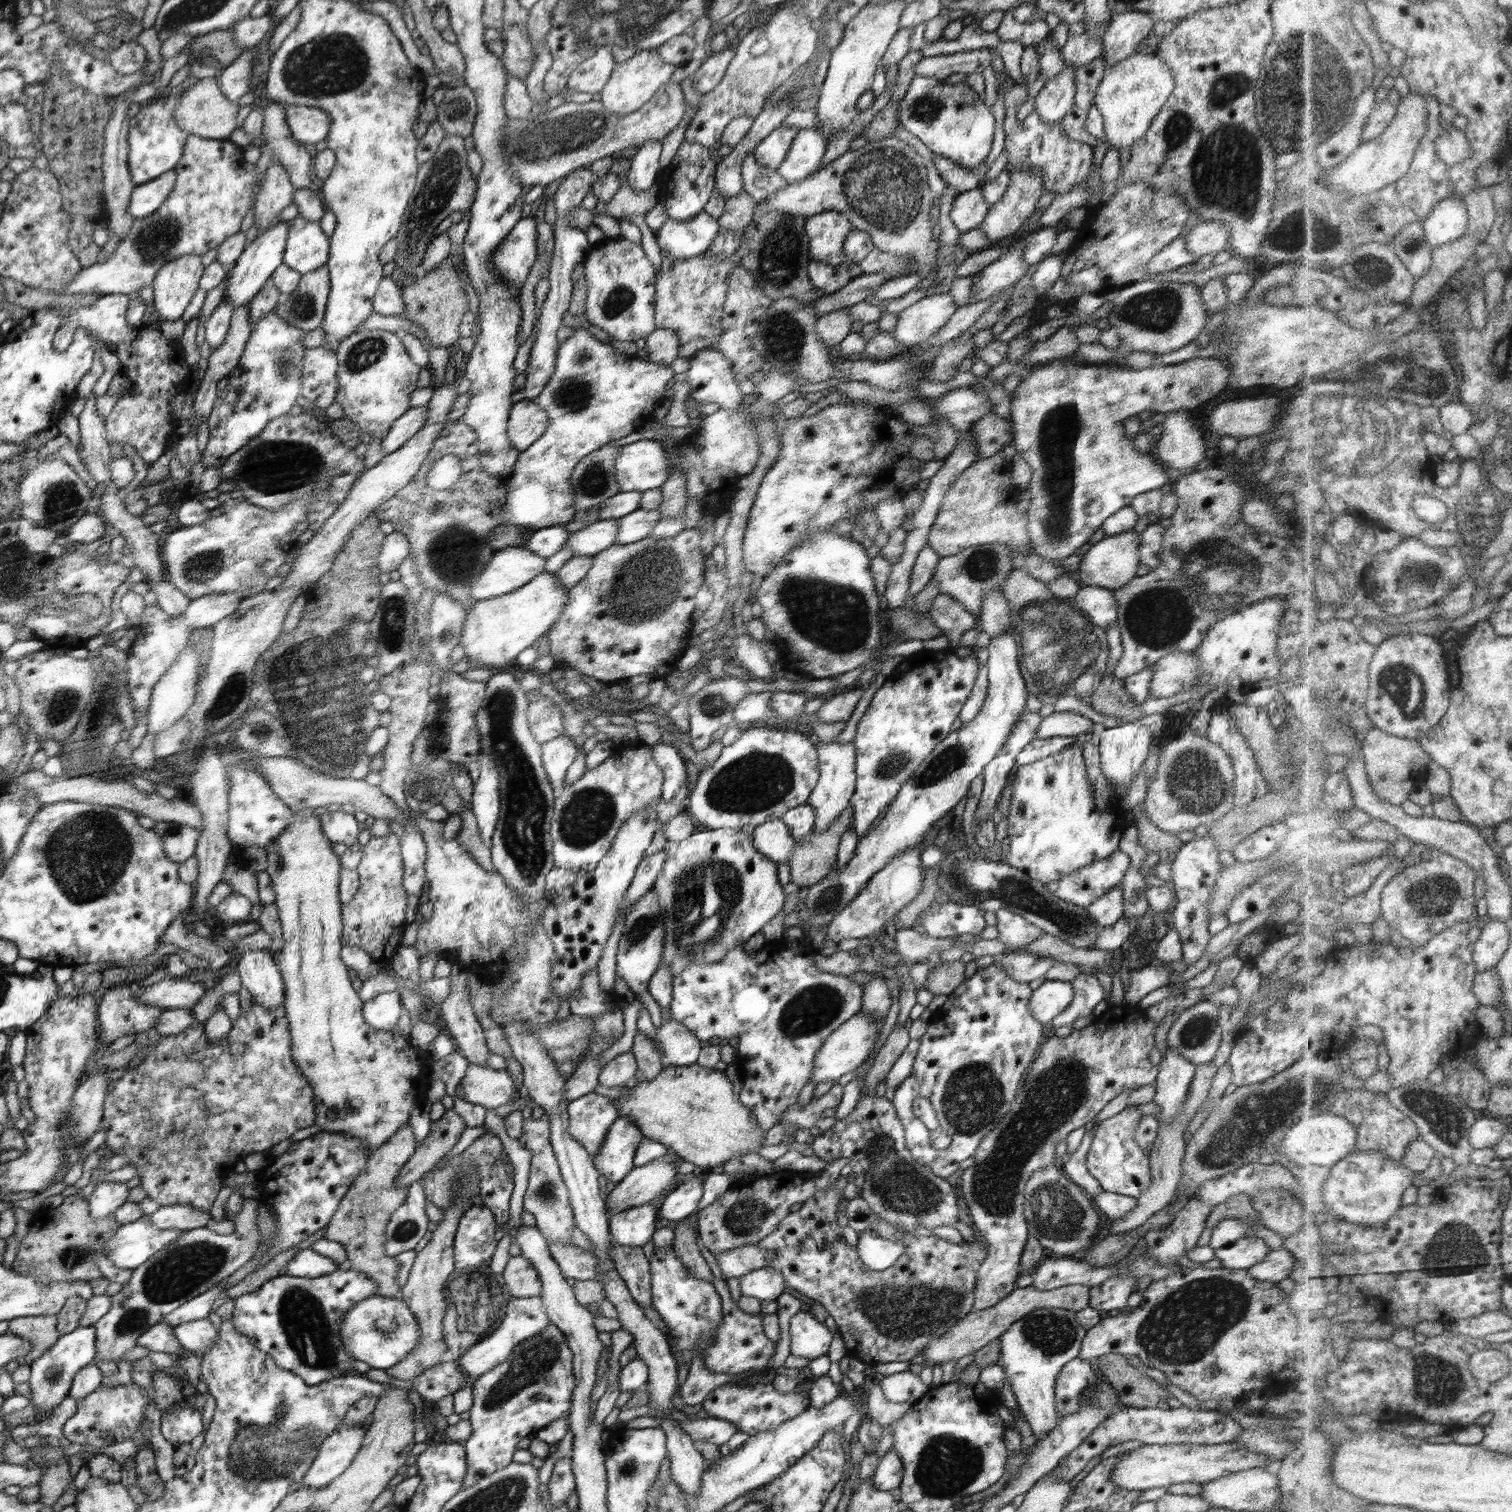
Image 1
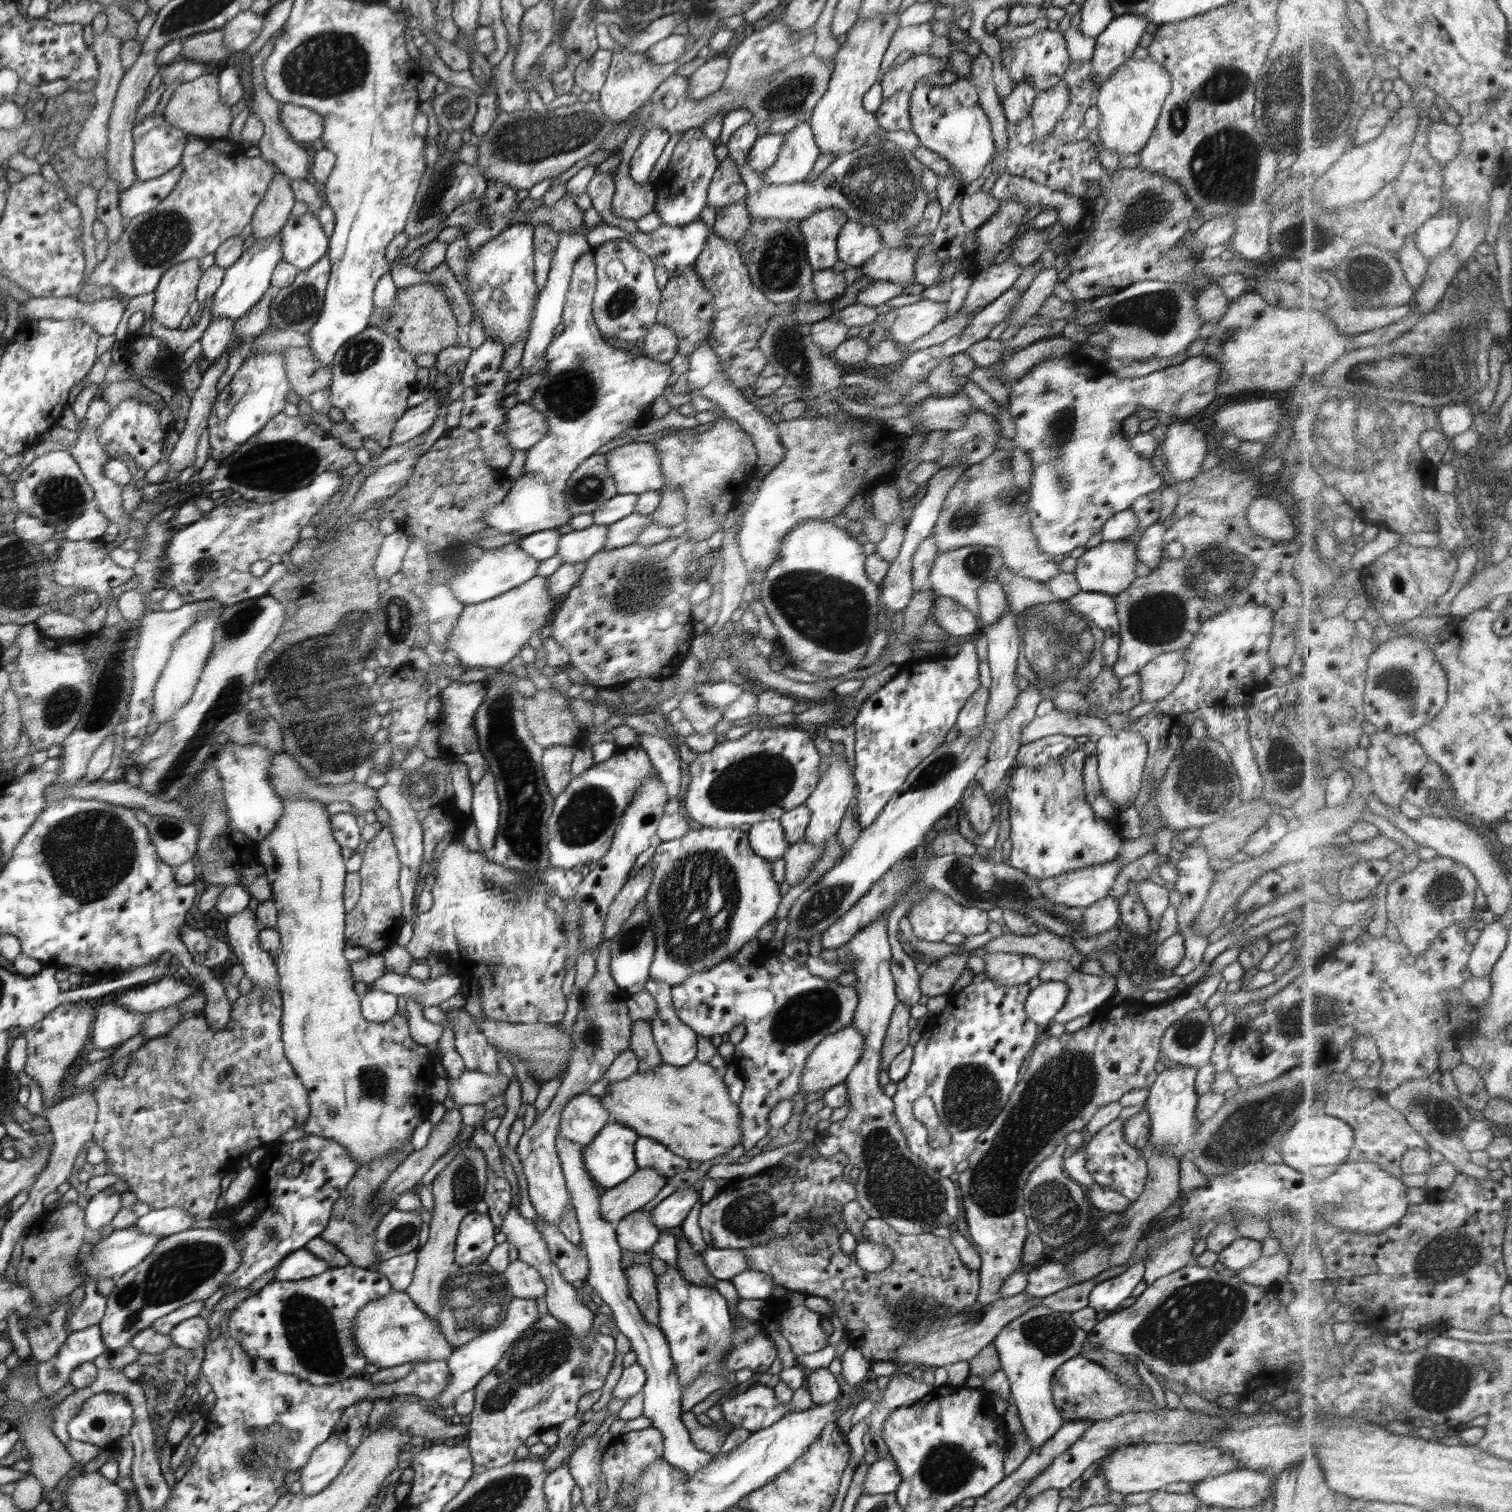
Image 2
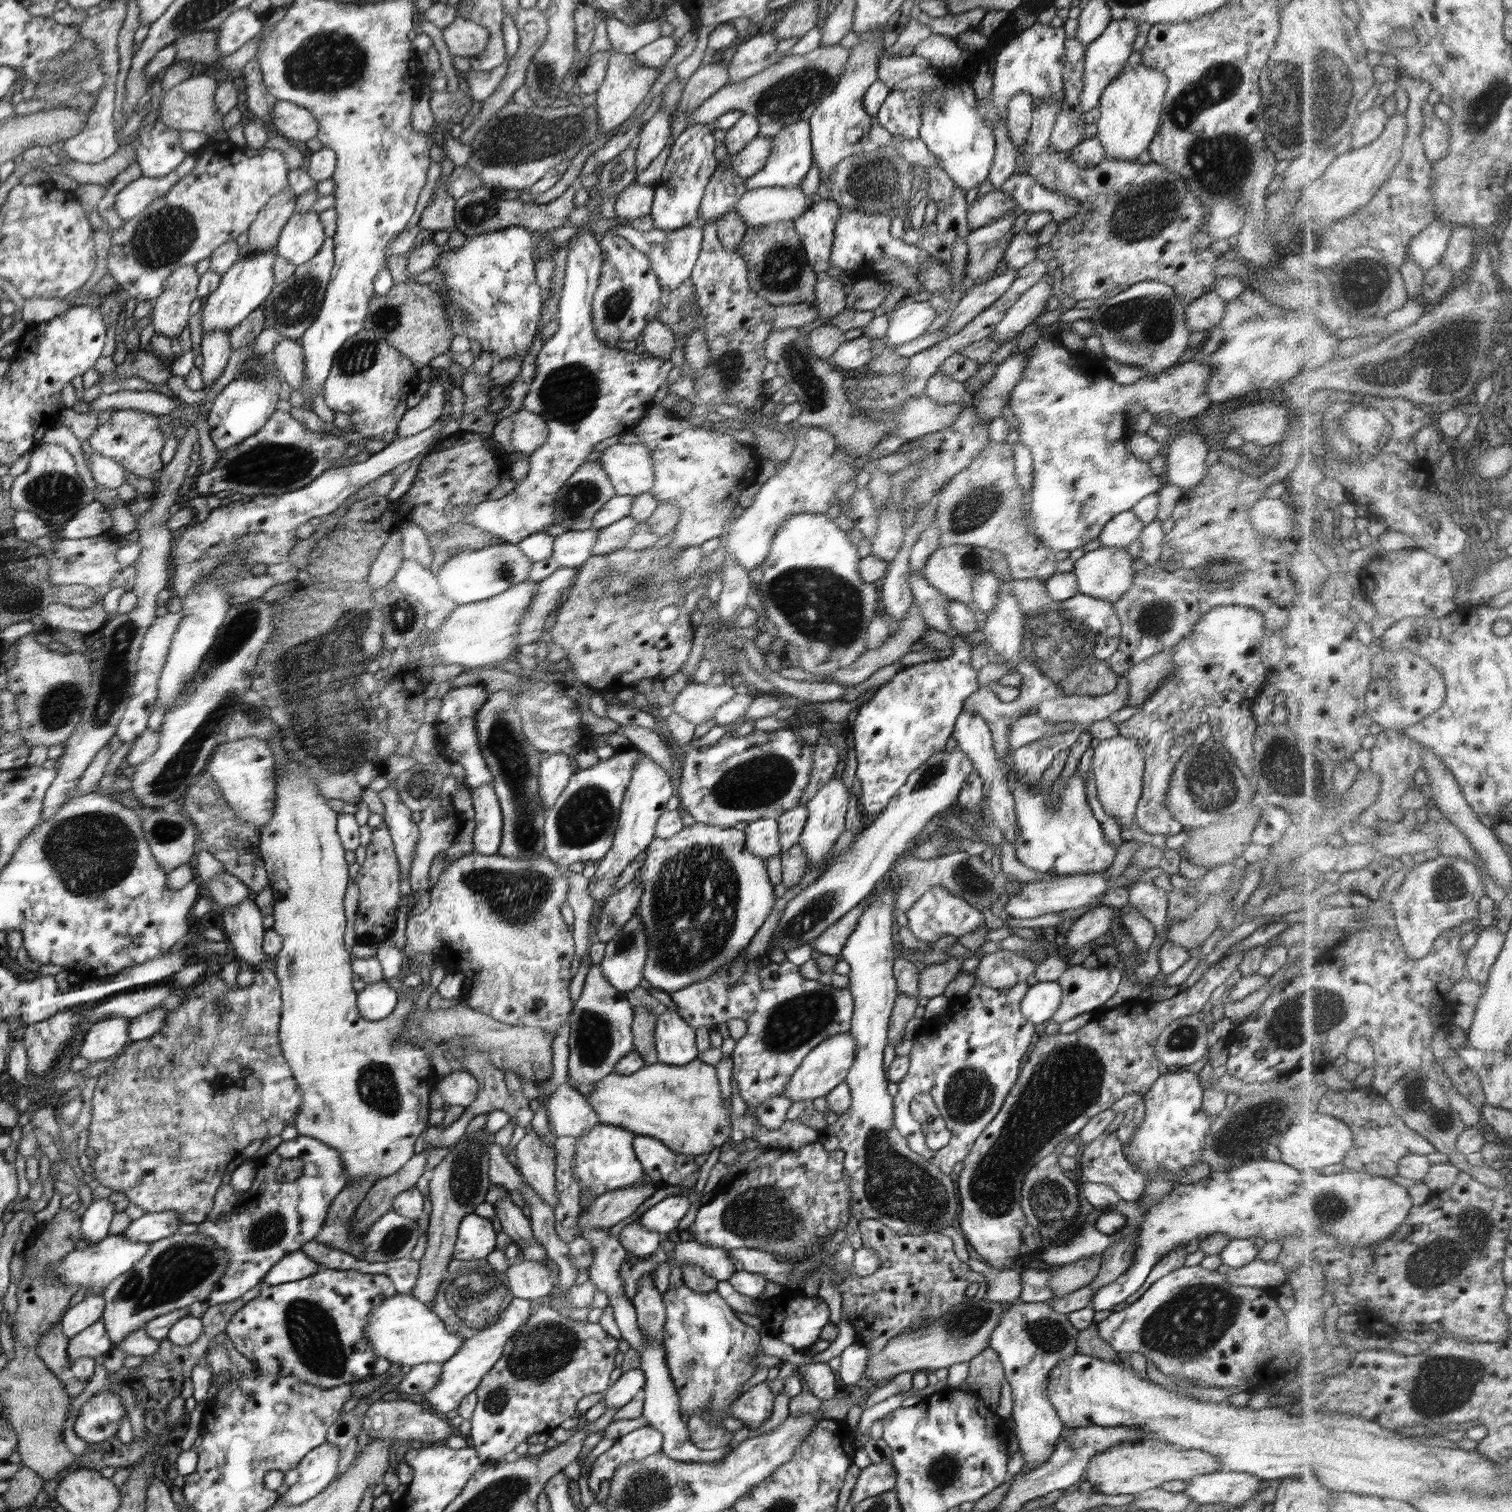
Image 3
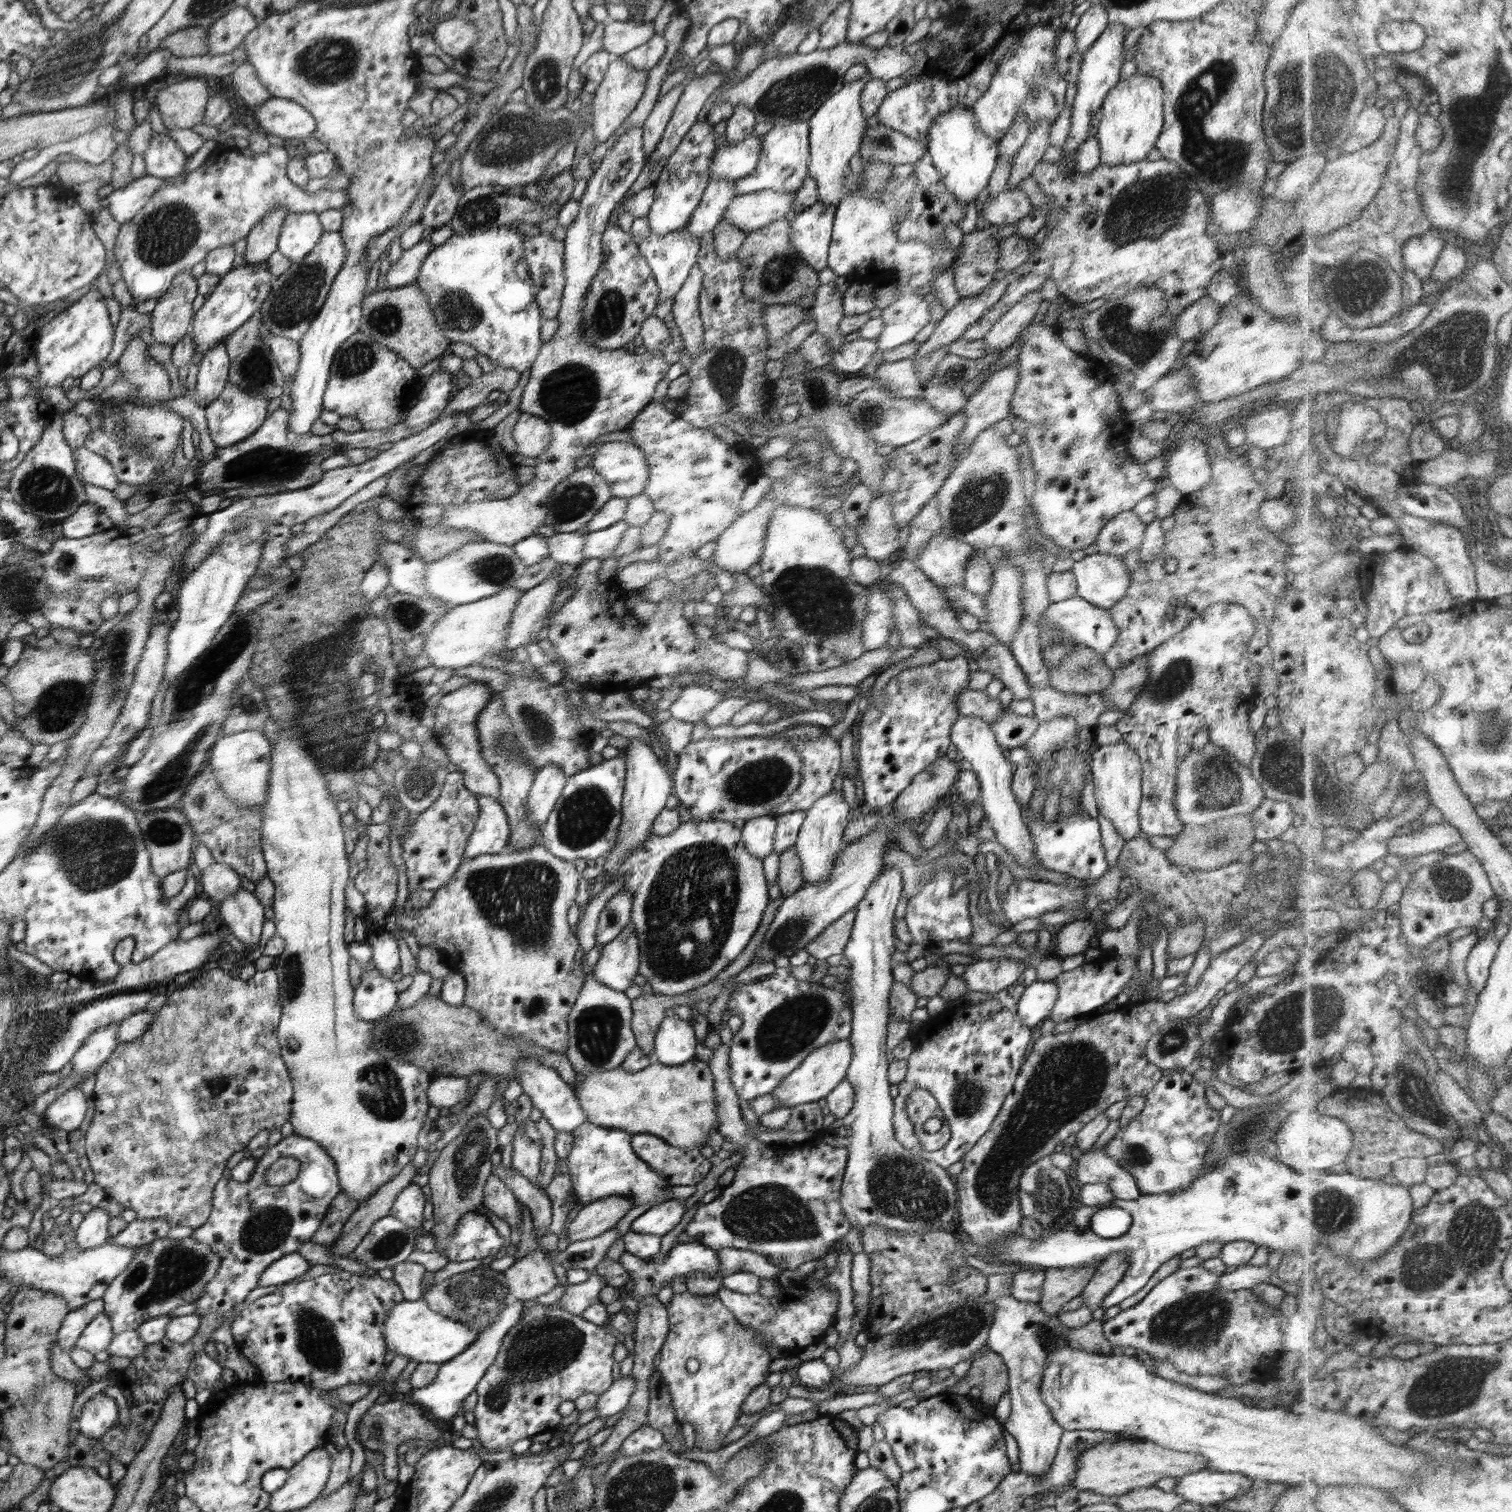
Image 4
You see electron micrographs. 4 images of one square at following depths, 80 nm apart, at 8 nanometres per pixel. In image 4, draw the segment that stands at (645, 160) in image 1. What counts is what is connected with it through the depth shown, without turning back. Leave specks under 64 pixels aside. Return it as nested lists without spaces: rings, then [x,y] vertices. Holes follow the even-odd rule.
[[[678,85],[671,89],[666,95],[662,96],[662,98],[660,98],[660,101],[658,101],[654,105],[652,112],[648,115],[648,118],[643,122],[642,140],[643,147],[646,152],[645,156],[647,157],[647,162],[648,156],[651,156],[651,153],[656,150],[658,143],[662,140],[662,137],[664,136],[665,128],[667,127],[668,121],[672,116],[674,107],[676,106],[676,103],[678,102],[678,99],[680,98],[684,87],[685,86]]]

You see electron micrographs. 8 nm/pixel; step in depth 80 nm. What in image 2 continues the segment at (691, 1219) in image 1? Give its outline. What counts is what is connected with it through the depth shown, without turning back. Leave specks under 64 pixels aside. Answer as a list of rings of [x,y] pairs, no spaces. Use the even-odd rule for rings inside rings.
[[[681,1235],[676,1239],[677,1266],[682,1271],[684,1278],[698,1286],[713,1287],[718,1280],[705,1265],[700,1253],[692,1247],[688,1237]]]

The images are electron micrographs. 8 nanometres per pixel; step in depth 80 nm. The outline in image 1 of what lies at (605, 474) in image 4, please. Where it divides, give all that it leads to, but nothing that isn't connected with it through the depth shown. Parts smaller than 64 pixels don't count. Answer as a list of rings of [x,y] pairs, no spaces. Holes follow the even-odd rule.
[[[644,438],[626,444],[620,449],[614,466],[621,491],[660,489],[669,478],[668,458],[663,443],[656,439]]]

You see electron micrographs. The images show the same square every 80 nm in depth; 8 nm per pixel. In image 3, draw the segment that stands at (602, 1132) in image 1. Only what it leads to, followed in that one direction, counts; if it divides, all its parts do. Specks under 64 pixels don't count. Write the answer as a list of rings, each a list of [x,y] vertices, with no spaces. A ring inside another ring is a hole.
[[[568,1082],[559,1085],[545,1104],[557,1138],[573,1136],[578,1142],[600,1123],[600,1117],[588,1097],[574,1087],[570,1088]]]

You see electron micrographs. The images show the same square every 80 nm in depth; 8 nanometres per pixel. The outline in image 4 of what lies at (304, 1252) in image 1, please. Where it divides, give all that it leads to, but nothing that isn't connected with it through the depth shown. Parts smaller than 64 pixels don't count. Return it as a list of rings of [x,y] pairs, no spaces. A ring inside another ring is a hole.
[[[300,1253],[285,1254],[279,1261],[268,1266],[259,1278],[259,1286],[280,1286],[294,1278],[304,1276],[311,1268],[310,1262]]]

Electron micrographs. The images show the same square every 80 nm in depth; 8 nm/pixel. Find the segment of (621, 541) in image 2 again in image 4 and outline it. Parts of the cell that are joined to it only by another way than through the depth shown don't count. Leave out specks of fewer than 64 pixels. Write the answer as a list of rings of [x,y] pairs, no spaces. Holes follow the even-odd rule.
[[[616,522],[614,526],[606,528],[600,532],[588,533],[586,545],[584,545],[585,560],[593,558],[607,559],[613,556],[613,552],[618,548],[618,543],[622,541],[624,532],[629,528],[626,522]]]

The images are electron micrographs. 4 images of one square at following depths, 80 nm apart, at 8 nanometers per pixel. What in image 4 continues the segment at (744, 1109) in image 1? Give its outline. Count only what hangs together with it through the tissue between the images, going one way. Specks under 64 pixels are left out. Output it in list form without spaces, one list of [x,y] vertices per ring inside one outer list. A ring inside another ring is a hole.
[[[695,1058],[680,1066],[666,1066],[660,1062],[650,1063],[644,1070],[634,1073],[618,1067],[606,1072],[577,1074],[577,1079],[580,1080],[578,1087],[571,1087],[575,1090],[581,1109],[588,1115],[588,1120],[592,1124],[629,1133],[654,1135],[682,1151],[706,1147],[710,1132],[719,1128],[714,1079],[706,1061]]]

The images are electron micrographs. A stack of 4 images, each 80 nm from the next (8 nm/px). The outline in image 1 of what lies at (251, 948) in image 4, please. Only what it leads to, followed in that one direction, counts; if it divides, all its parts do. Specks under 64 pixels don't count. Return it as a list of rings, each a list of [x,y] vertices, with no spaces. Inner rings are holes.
[[[268,950],[244,951],[238,961],[241,986],[251,994],[254,1003],[272,1011],[284,1004],[286,986],[283,973]]]

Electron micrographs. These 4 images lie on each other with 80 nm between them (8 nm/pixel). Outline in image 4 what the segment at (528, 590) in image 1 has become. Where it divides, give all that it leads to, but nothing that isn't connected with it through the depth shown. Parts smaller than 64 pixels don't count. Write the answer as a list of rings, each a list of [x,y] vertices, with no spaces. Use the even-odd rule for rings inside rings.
[[[512,586],[482,601],[450,608],[426,634],[423,650],[426,650],[429,658],[432,659],[432,666],[436,669],[456,670],[462,666],[481,665],[486,658],[492,658],[504,651],[513,608],[524,593],[524,589],[520,590]]]

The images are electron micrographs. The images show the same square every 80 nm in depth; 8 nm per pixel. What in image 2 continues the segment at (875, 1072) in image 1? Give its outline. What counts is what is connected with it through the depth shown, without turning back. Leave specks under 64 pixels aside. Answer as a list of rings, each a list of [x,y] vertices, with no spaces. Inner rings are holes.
[[[898,1002],[894,1008],[890,1023],[887,1028],[883,1040],[883,1048],[881,1050],[880,1070],[889,1068],[889,1064],[900,1054],[909,1044],[908,1035],[911,1031],[908,1022],[911,1018],[911,1008]]]

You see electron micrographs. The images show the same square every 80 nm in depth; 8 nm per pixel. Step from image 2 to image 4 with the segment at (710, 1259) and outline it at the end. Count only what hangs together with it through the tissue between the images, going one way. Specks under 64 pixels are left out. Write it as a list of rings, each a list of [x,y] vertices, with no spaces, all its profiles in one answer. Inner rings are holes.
[[[690,1240],[689,1243],[675,1244],[668,1253],[667,1258],[662,1262],[656,1263],[651,1260],[644,1260],[628,1251],[623,1252],[618,1262],[624,1270],[627,1270],[629,1277],[636,1282],[632,1296],[638,1301],[658,1293],[664,1283],[672,1286],[672,1279],[676,1278],[676,1276],[685,1278],[692,1271],[702,1271],[707,1276],[714,1277],[717,1276],[717,1270],[719,1270],[720,1266],[717,1252],[694,1240]]]

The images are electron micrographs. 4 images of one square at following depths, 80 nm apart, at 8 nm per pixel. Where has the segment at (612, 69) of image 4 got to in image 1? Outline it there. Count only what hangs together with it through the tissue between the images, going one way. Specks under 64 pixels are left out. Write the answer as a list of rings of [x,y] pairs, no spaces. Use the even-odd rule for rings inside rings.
[[[653,50],[637,51],[632,58],[622,64],[615,63],[612,74],[604,88],[599,92],[601,101],[606,110],[612,114],[630,114],[637,111],[648,102],[656,91],[672,78],[672,73],[677,66],[666,63],[660,58],[660,54]]]

